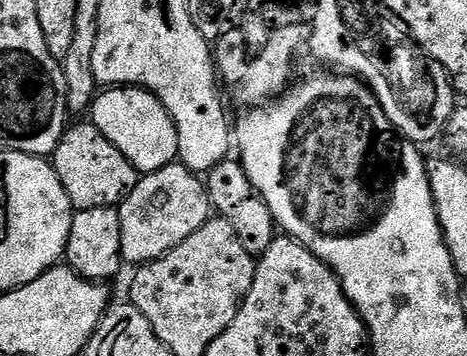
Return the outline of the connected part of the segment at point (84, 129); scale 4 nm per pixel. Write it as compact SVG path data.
M79 121L63 132L53 156L53 166L75 211L118 208L139 184L141 173L90 121Z

